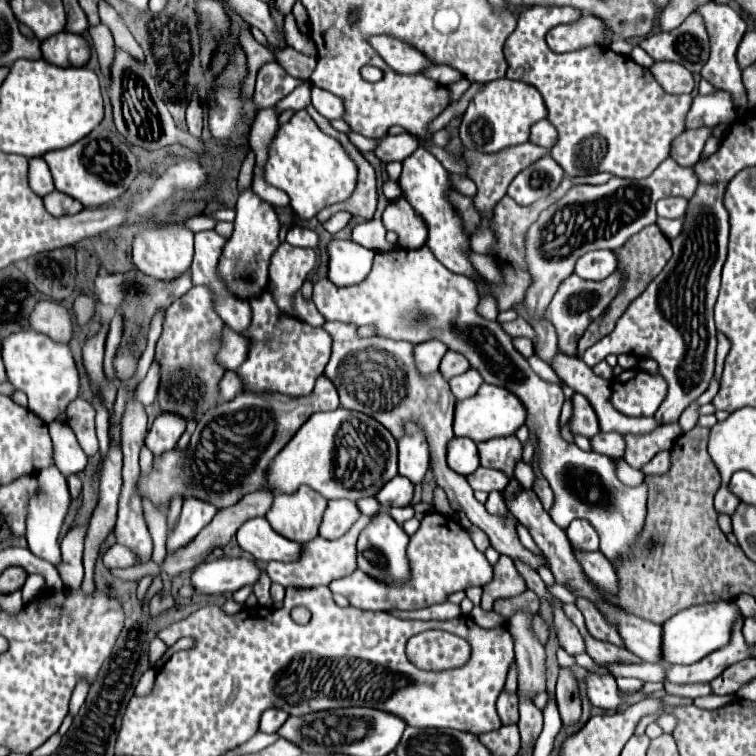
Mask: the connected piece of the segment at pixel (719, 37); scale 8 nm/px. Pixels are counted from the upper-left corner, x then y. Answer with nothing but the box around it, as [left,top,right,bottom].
[698,2,748,106]

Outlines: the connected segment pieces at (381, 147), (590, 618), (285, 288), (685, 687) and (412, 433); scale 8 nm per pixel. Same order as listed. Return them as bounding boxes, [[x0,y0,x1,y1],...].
[[374,134,418,162],[576,598,624,646],[270,242,316,316],[664,682,712,698],[398,424,430,484]]

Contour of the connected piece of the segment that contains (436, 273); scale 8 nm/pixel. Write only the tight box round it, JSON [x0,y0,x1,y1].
[312,246,648,562]

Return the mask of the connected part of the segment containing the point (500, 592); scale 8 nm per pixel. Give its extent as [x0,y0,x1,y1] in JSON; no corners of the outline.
[480,556,526,610]

